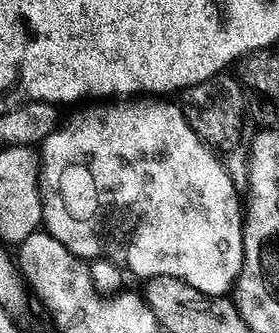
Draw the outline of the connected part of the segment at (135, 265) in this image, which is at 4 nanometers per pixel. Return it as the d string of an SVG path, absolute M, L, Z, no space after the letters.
M129 97L124 101L97 101L92 105L81 105L66 123L64 120L56 130L42 139L39 144L37 177L37 185L41 189L41 222L44 230L48 231L51 237L55 237L55 241L63 241L63 245L67 245L67 249L71 249L71 253L75 253L80 259L107 259L129 275L141 275L142 280L160 275L179 277L179 281L199 289L199 293L204 295L228 296L243 261L243 199L240 194L237 196L237 187L233 184L228 169L216 159L218 156L205 146L202 139L191 129L191 125L187 125L180 106L176 102L165 102L169 101L162 101L157 97Z

